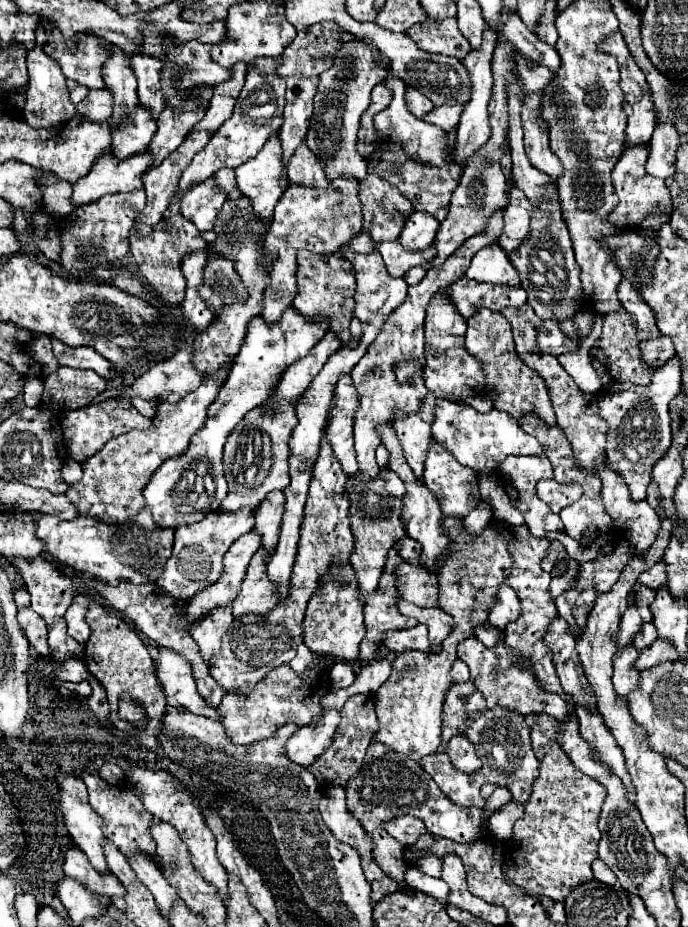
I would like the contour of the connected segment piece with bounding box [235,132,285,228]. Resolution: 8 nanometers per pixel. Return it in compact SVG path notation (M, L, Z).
M271 134L263 150L255 158L249 158L245 164L235 168L235 180L239 190L251 198L255 214L269 228L273 218L273 208L283 194L283 154L279 146L279 134Z

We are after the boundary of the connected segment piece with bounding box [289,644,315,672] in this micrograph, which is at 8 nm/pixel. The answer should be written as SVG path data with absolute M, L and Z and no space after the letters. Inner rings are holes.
M301 644L299 648L297 648L297 656L289 662L291 664L291 668L295 670L295 672L303 672L311 662L315 660L315 656L313 656L313 652L305 646L305 644Z

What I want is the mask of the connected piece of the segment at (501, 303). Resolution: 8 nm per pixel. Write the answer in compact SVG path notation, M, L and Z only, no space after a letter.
M467 276L453 282L449 286L449 298L457 306L459 314L467 320L471 314L475 314L479 308L491 308L495 312L503 310L507 306L507 286L501 284L487 284L487 282L475 282Z

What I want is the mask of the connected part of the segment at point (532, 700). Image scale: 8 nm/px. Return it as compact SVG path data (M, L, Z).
M471 636L471 638L467 638L467 640L463 640L459 644L457 654L469 666L471 680L475 682L477 690L483 694L483 698L485 698L489 708L501 706L501 708L515 710L515 712L519 712L523 716L529 716L529 714L551 714L553 718L559 718L559 722L567 720L567 716L569 716L567 702L559 694L545 692L539 686L539 682L537 682L537 678L533 676L531 670L523 672L521 668L513 666L511 660L509 660L509 652L507 652L505 642L499 642L495 648L489 650L477 638Z

